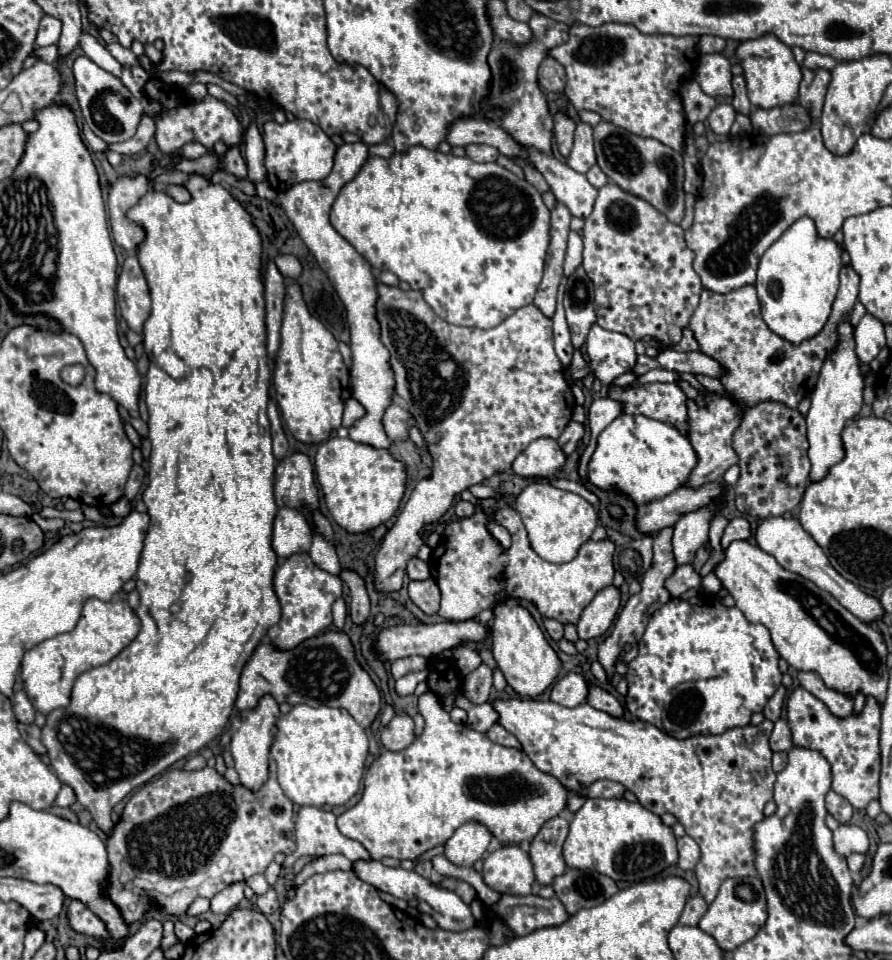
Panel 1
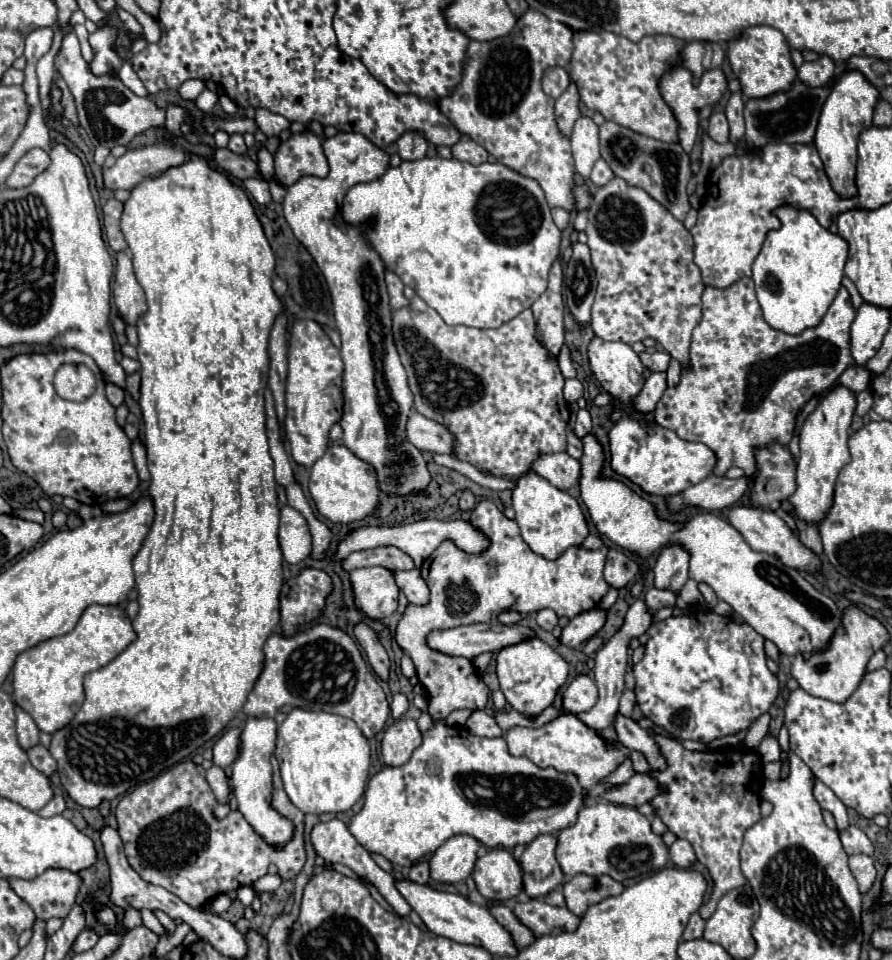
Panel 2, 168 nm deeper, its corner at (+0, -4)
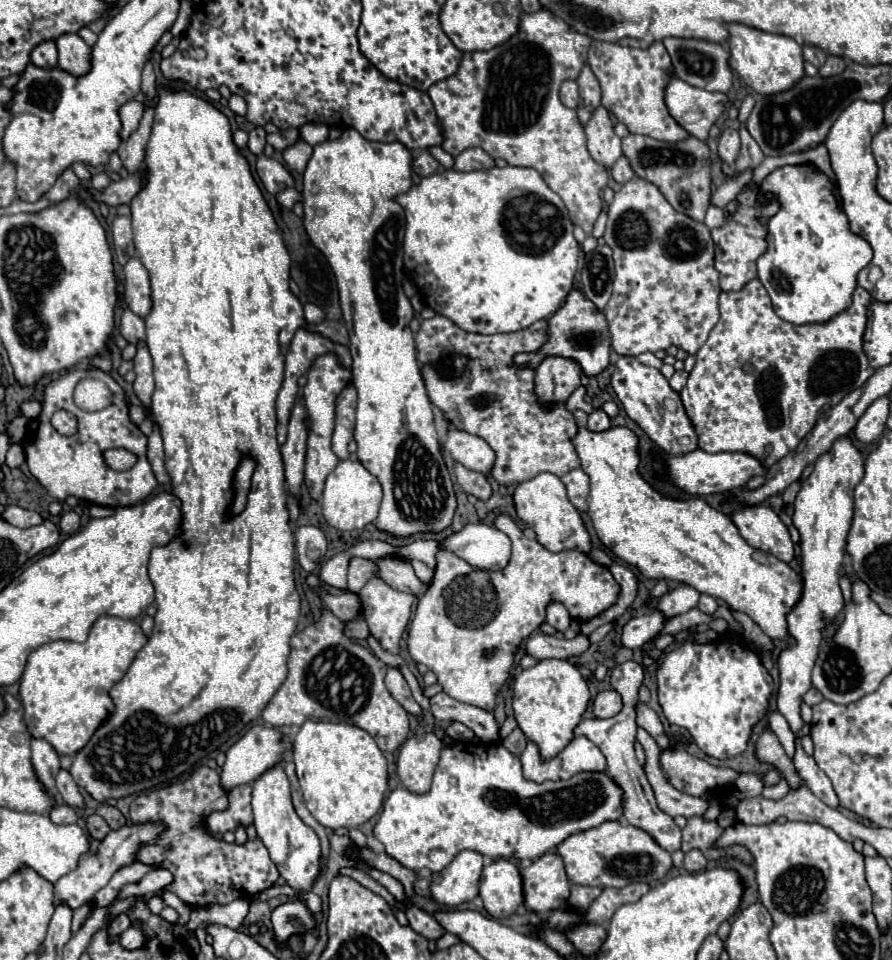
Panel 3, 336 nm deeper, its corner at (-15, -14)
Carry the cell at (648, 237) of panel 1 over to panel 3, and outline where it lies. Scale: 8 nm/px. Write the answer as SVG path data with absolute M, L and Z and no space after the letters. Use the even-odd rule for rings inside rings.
M633 177L627 181L609 205L609 221L605 229L605 241L613 249L615 259L615 279L613 295L605 307L605 317L611 329L613 349L619 355L641 355L645 351L659 351L675 345L695 355L699 347L707 341L709 331L719 321L719 273L713 265L715 245L711 231L705 223L693 221L689 215L675 211L663 193L649 181Z

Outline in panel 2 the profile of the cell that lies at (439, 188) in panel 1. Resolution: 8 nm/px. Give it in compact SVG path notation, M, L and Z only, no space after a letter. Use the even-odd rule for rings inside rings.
M424 157L418 161L402 161L398 167L390 167L380 179L370 183L354 185L342 203L342 219L348 225L356 225L364 229L364 239L372 245L372 249L380 255L388 271L398 273L404 285L412 287L418 297L422 297L442 319L446 325L466 325L478 329L496 329L502 323L514 319L518 313L528 309L546 289L548 285L548 271L556 257L560 255L560 229L554 225L550 217L550 207L544 199L540 185L534 179L522 177L520 173L508 169L502 163L484 163L484 165L470 165L456 159L442 159L442 157Z

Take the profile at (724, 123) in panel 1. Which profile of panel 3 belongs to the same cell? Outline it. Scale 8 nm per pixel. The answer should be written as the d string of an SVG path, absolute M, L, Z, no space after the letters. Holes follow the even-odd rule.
M729 127L719 137L719 157L723 163L733 167L737 155L739 155L739 131Z

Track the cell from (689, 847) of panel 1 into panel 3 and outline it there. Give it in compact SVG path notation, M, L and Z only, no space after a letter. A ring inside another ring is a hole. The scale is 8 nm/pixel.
M693 849L689 853L685 853L685 863L683 867L687 871L703 871L707 867L707 859L703 857L703 853L699 849Z

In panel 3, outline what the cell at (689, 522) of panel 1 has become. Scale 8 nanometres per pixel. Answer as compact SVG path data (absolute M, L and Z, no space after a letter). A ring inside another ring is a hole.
M679 585L677 589L669 591L659 599L657 609L661 611L663 619L671 619L675 615L687 613L689 609L697 607L697 601L699 601L699 591L695 591L689 585Z

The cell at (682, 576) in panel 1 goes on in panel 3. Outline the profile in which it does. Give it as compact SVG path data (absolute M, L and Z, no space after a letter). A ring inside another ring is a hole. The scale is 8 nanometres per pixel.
M655 609L649 615L633 617L623 627L621 645L627 647L627 649L639 649L639 647L643 647L643 643L647 643L651 637L655 637L661 631L663 623L665 623L665 619Z

